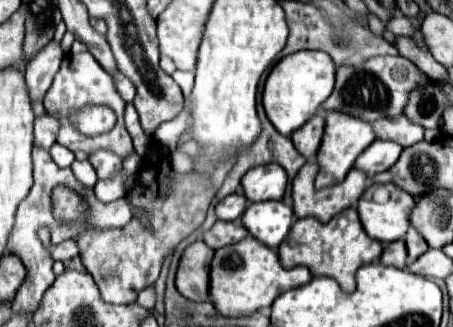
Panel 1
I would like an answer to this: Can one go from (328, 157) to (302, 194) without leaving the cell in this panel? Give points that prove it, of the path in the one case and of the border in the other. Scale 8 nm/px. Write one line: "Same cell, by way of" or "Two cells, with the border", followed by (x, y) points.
Two cells, with the border (315, 159), (319, 164), (319, 172), (314, 182), (318, 190), (344, 181), (347, 173), (354, 168)

